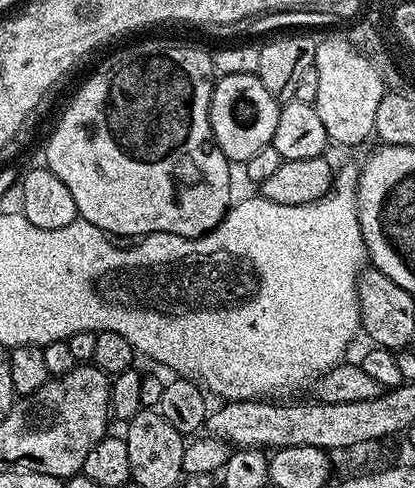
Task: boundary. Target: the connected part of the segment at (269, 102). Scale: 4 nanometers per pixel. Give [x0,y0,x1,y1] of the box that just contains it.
[209,74,281,164]

